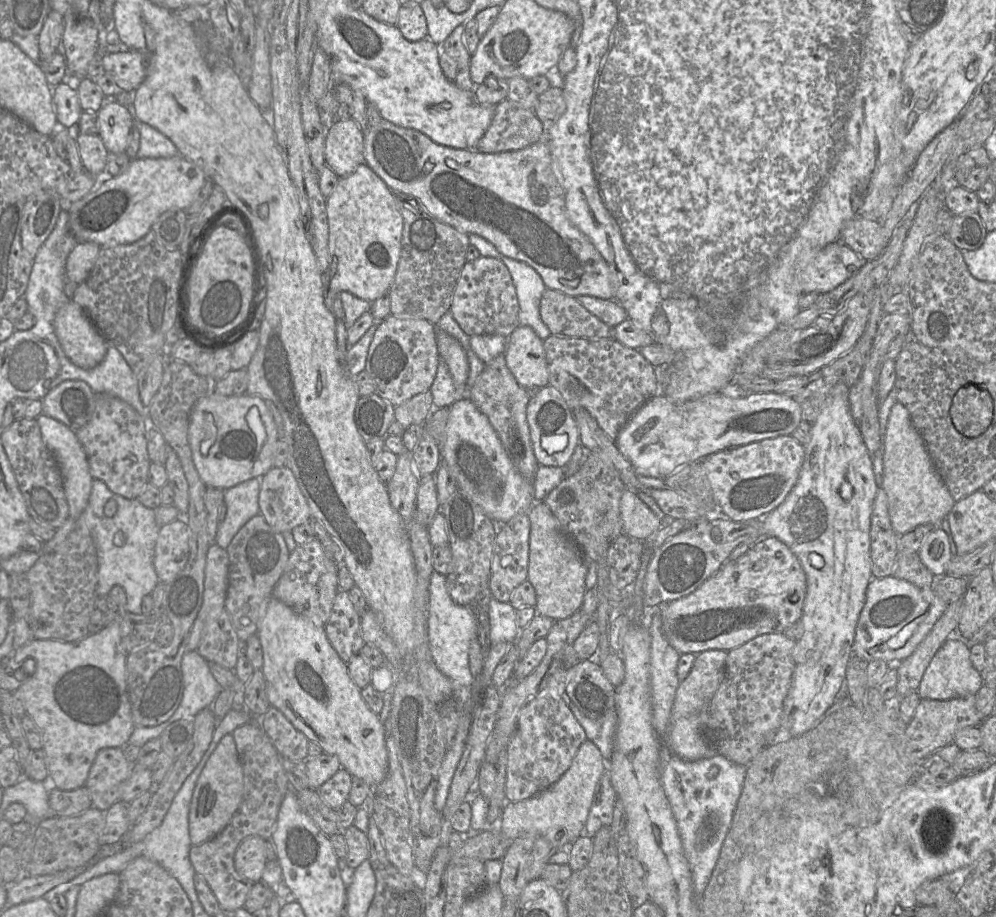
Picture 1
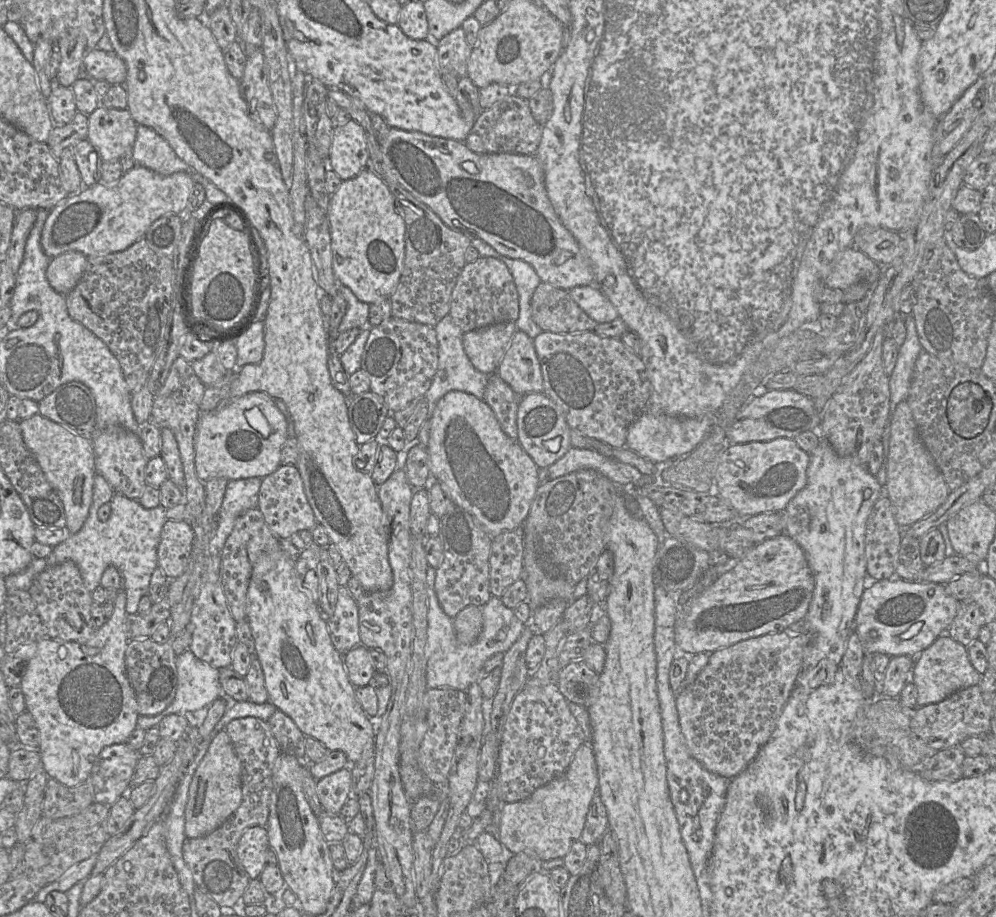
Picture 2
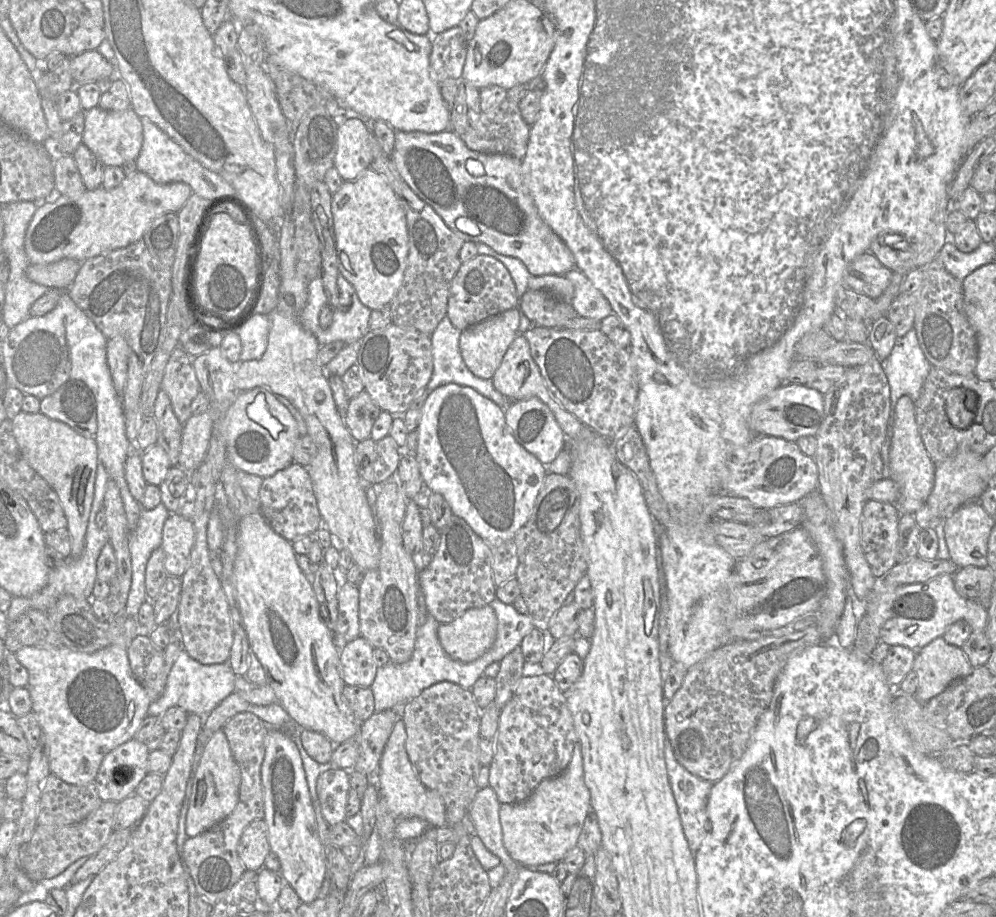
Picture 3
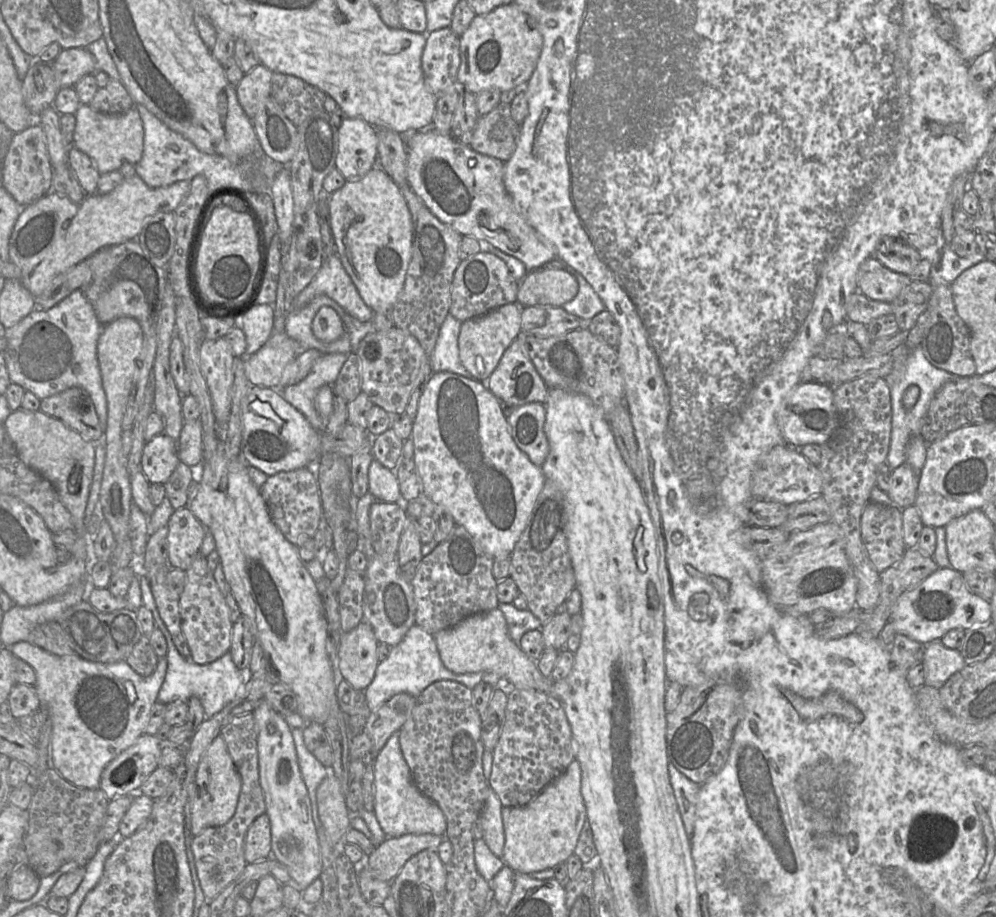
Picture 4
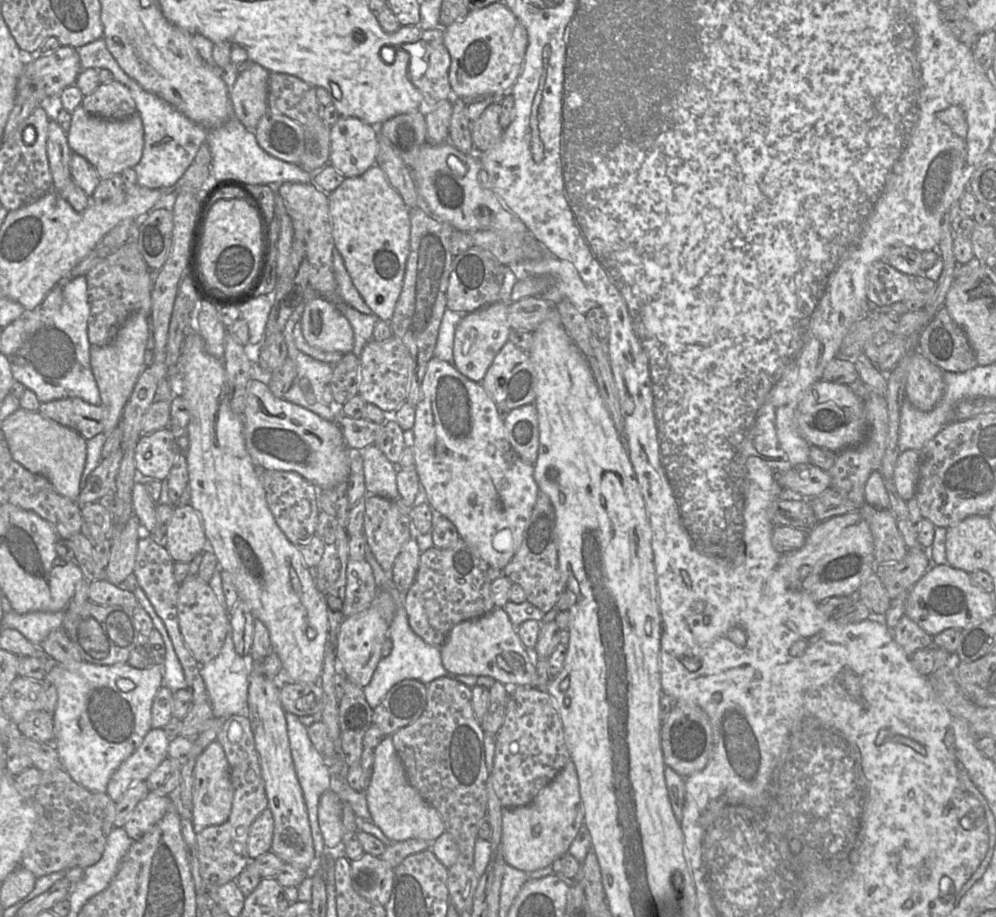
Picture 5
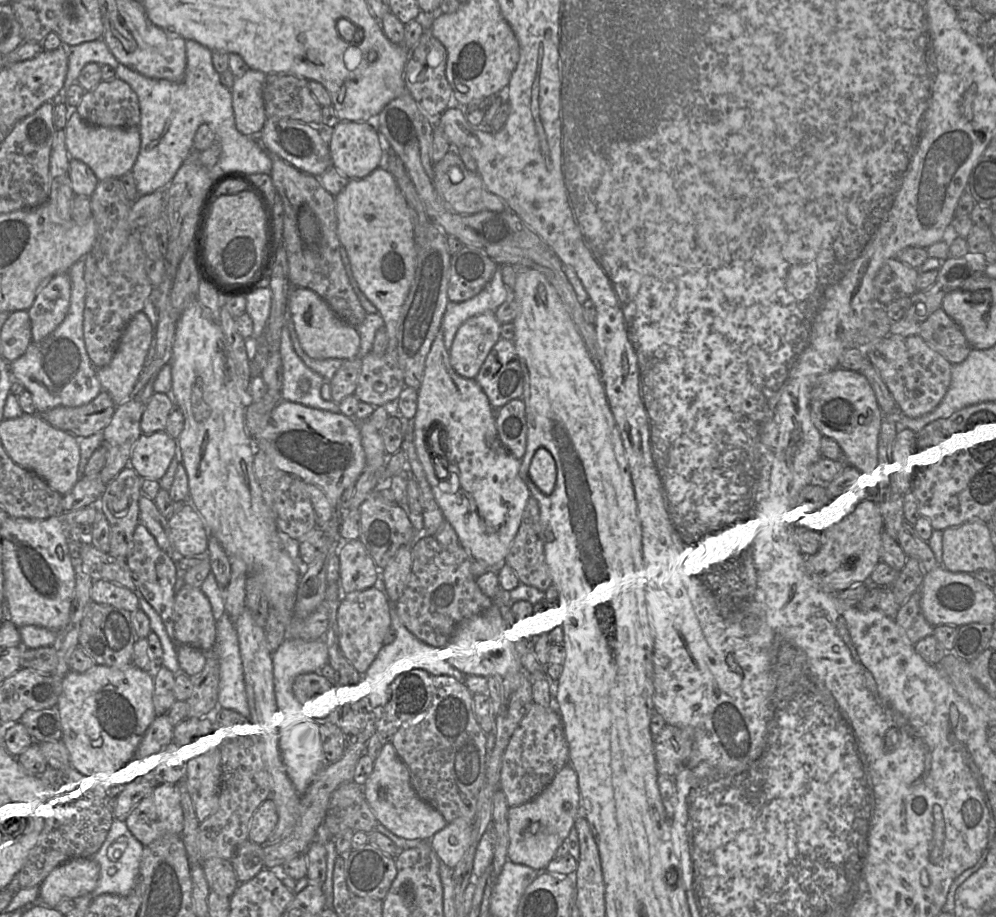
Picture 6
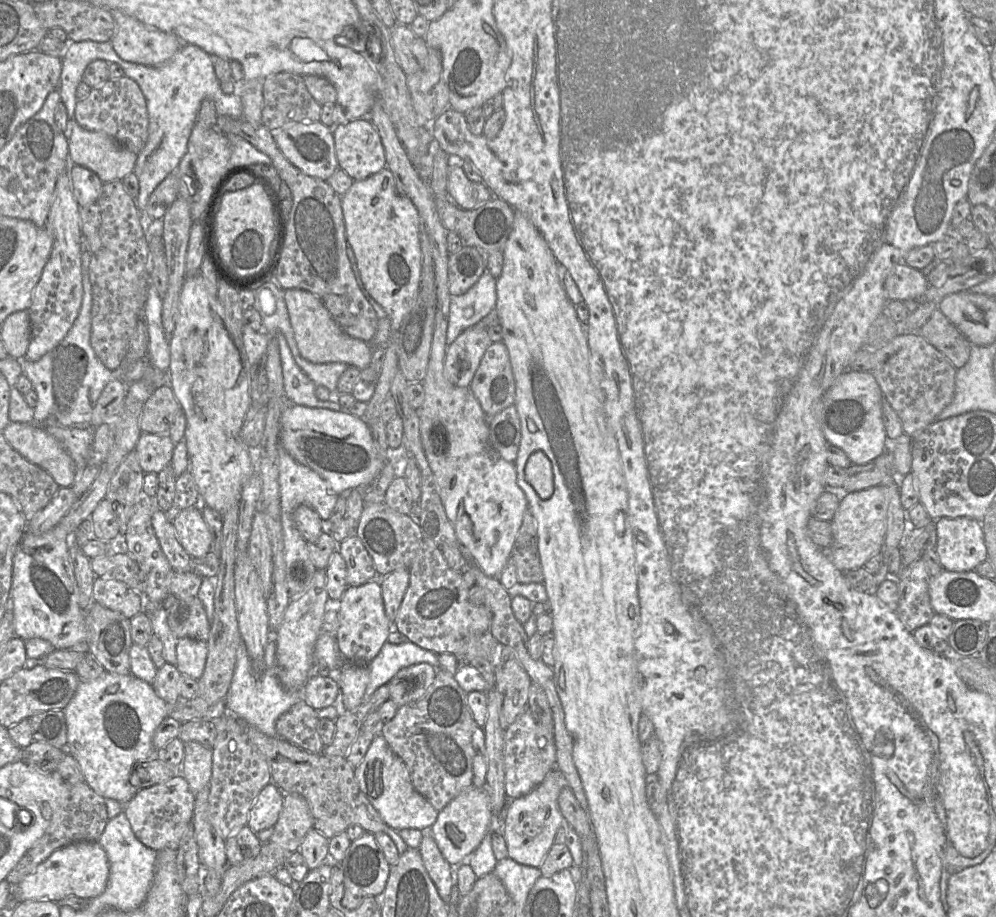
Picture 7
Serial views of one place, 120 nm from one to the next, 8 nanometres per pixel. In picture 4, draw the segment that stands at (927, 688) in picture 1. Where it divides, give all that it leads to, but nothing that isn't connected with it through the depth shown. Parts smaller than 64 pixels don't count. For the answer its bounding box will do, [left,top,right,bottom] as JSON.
[922,640,966,689]

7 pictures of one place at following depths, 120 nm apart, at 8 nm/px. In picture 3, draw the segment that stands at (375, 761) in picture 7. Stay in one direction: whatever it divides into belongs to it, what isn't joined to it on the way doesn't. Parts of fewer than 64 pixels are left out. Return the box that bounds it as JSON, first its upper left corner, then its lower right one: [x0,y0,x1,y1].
[370,719,447,827]

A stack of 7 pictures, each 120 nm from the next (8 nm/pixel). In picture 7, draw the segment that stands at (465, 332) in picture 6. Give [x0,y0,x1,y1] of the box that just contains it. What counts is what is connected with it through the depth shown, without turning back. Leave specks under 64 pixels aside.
[444,326,491,387]

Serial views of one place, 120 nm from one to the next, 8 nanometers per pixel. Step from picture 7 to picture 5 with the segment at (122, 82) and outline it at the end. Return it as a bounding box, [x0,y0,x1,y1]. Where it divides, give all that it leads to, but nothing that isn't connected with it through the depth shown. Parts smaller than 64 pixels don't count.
[81,80,136,120]

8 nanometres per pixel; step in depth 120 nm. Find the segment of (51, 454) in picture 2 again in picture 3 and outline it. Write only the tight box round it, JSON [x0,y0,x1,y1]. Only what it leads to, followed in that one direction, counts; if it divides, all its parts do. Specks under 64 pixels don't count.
[11,411,98,557]

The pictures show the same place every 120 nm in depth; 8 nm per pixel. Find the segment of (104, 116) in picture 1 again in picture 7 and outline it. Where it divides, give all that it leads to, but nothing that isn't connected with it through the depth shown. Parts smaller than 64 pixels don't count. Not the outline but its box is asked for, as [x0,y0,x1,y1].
[67,119,138,183]

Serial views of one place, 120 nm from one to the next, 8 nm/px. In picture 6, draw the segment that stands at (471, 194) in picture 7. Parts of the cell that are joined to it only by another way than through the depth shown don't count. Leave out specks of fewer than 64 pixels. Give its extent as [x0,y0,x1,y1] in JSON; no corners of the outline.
[433,150,507,214]

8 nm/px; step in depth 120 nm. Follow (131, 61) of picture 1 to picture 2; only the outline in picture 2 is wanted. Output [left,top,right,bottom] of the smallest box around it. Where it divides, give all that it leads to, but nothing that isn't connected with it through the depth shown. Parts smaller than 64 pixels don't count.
[83,48,127,85]

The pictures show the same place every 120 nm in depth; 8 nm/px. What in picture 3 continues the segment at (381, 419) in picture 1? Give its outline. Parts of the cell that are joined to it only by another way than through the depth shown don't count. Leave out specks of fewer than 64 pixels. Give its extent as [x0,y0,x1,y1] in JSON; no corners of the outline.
[344,391,381,442]

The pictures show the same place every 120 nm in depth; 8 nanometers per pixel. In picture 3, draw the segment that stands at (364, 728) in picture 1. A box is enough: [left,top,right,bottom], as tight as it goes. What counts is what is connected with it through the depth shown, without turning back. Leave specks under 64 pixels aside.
[233,511,362,745]

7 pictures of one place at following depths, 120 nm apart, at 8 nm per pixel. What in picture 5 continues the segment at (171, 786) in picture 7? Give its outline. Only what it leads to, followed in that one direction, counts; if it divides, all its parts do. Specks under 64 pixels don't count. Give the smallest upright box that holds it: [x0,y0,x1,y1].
[123,791,171,841]

